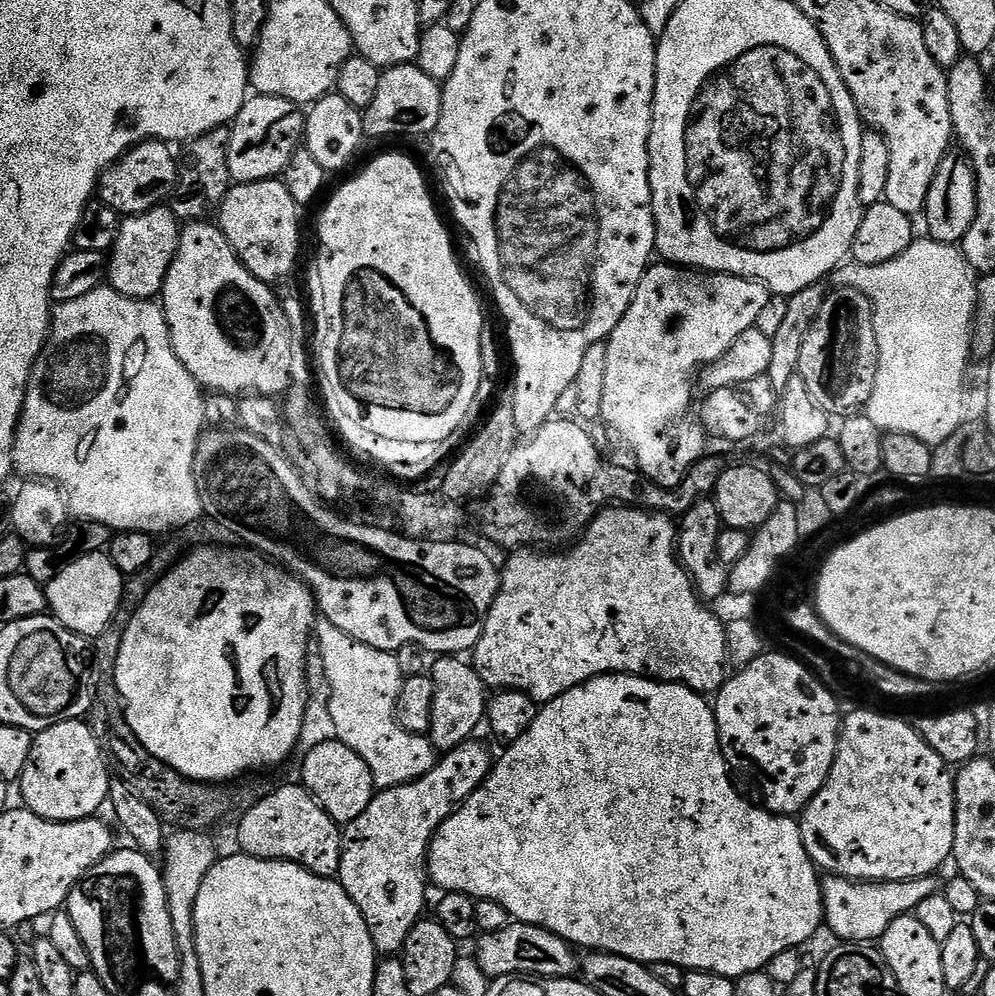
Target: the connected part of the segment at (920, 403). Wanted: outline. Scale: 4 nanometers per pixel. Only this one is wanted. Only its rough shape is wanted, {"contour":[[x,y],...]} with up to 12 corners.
{"contour":[[913,239],[833,285],[872,303],[866,414],[935,446],[965,423],[978,277]]}

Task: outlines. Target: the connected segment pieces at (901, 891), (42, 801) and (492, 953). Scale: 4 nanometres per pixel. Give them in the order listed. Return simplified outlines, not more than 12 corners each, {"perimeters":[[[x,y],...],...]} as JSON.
{"perimeters":[[[825,875],[824,924],[879,941],[937,895],[932,876],[861,882]],[[91,723],[33,735],[18,787],[54,822],[109,803],[110,765]],[[533,924],[483,933],[476,965],[489,978],[567,980],[577,949]]]}

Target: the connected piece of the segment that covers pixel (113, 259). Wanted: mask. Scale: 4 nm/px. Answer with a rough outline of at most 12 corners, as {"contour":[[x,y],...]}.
{"contour":[[168,206],[121,219],[107,283],[126,298],[164,291],[181,221]]}

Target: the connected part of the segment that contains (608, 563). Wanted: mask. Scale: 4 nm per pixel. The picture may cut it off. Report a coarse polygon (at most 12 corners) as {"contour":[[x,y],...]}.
{"contour":[[671,515],[516,550],[474,667],[537,702],[596,676],[720,691],[725,621]]}

